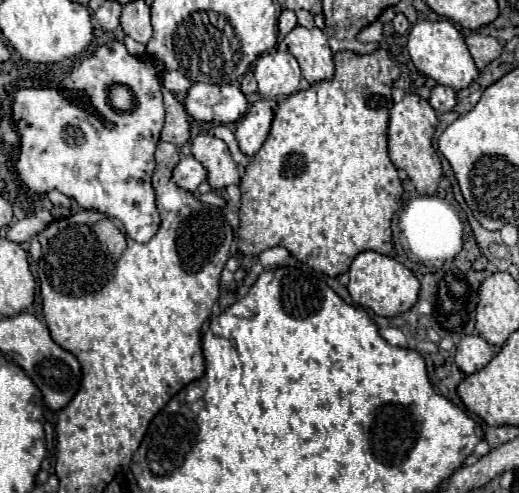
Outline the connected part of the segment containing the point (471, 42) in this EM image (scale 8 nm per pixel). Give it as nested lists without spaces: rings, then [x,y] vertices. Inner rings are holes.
[[[480,33],[468,35],[466,45],[470,49],[470,55],[472,55],[478,71],[482,71],[492,59],[496,59],[502,53],[502,45],[494,37],[480,35]]]

